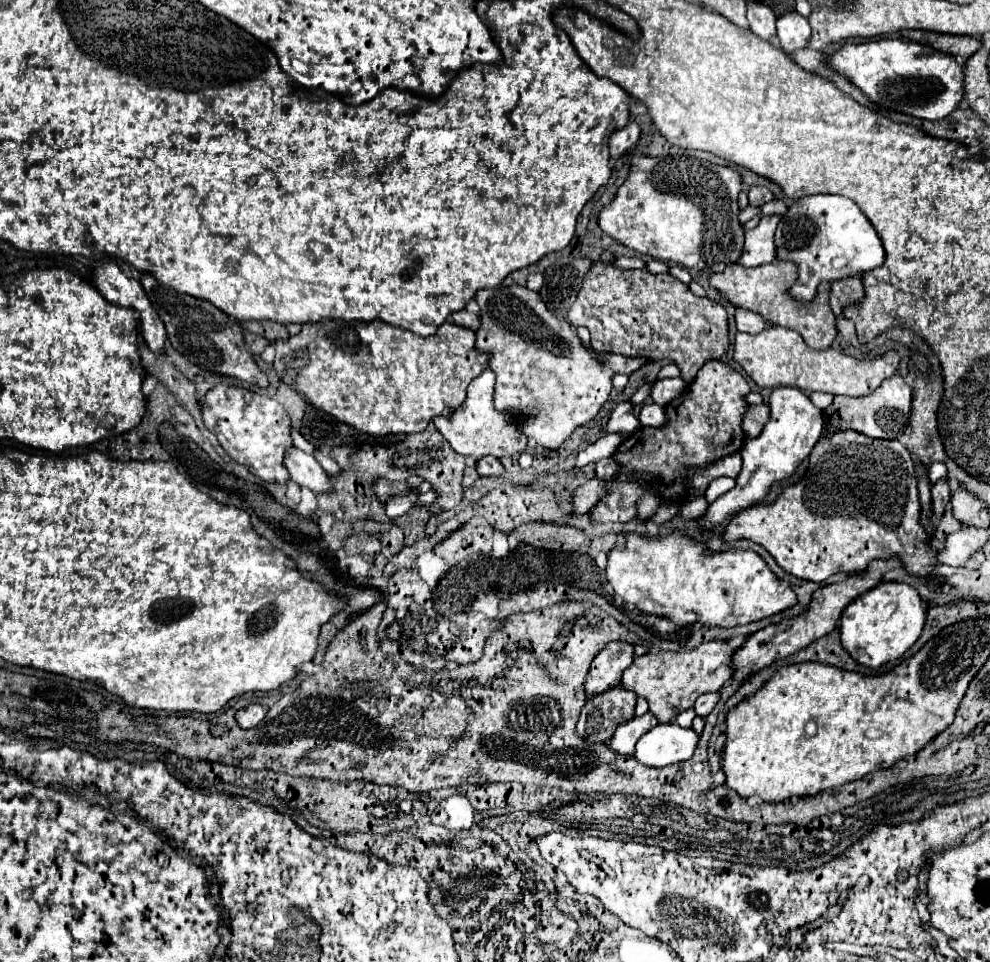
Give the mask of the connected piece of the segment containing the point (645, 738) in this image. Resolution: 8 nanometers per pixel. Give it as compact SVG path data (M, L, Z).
M675 722L659 724L643 734L635 746L635 758L653 768L685 762L693 756L699 734L693 728L681 728Z

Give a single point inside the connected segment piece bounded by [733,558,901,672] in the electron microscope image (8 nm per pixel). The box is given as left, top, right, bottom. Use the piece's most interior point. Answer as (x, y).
(779, 640)

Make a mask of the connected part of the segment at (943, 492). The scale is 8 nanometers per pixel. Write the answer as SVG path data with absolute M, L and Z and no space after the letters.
M941 478L941 482L935 482L931 488L931 504L933 504L933 514L941 516L947 508L947 504L951 502L951 488L949 488L949 480Z

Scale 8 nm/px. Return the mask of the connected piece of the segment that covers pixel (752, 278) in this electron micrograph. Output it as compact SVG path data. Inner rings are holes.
M773 262L773 264L757 266L757 268L743 268L743 266L733 264L733 266L727 266L721 274L713 274L709 278L709 284L717 288L725 298L729 298L733 306L755 310L763 314L771 324L785 326L785 328L799 332L803 340L815 350L829 348L837 336L837 326L835 326L837 318L829 306L831 284L821 282L821 286L817 288L819 294L815 296L815 300L809 306L799 306L799 302L791 300L785 292L791 282L795 282L795 268L789 262Z

